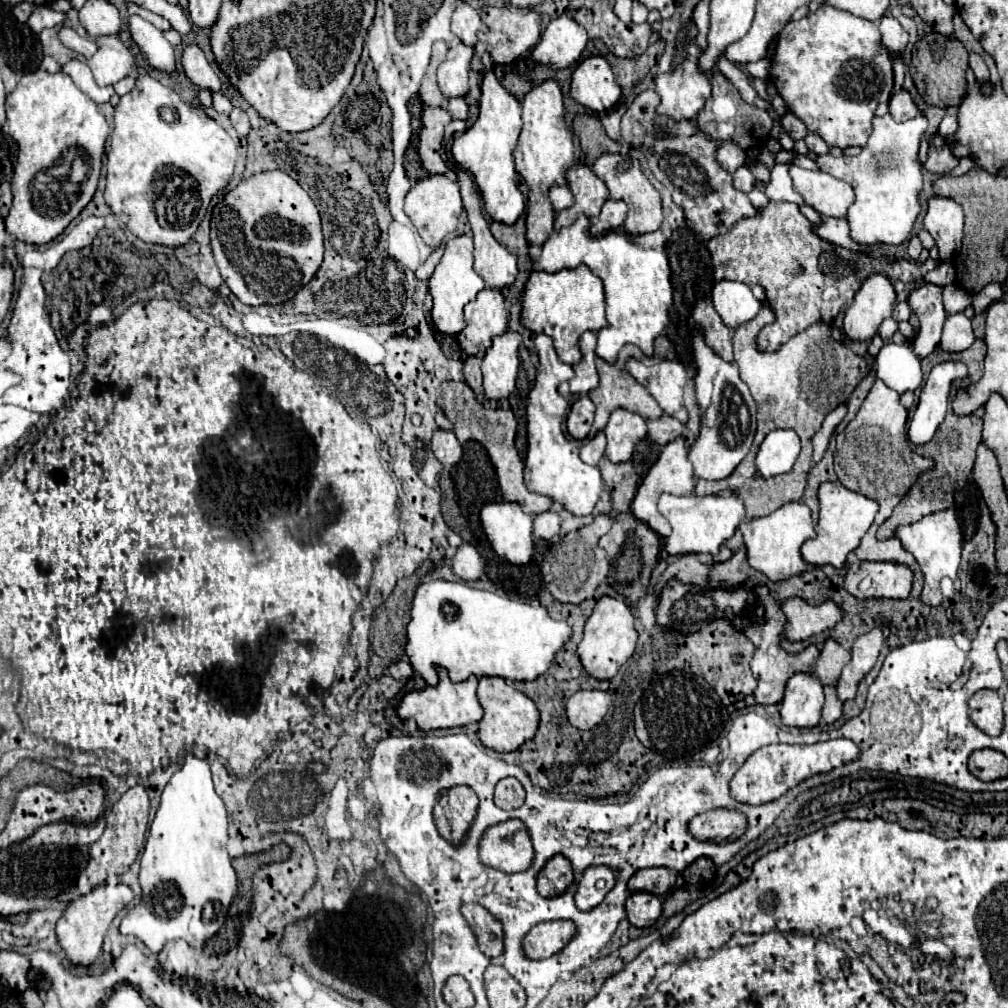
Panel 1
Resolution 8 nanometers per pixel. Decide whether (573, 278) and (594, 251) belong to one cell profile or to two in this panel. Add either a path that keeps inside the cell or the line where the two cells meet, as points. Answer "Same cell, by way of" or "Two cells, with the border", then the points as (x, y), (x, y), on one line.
Two cells, with the border (534, 269), (555, 273), (560, 271), (560, 269), (573, 269), (581, 264), (587, 265), (590, 271), (602, 280), (606, 302), (605, 314), (608, 321)

